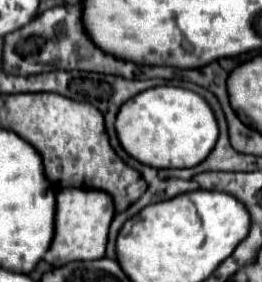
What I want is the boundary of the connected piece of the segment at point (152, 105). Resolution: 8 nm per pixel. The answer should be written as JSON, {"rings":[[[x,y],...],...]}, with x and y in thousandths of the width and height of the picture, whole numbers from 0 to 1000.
{"rings":[[[584,309],[477,358],[439,415],[462,521],[508,564],[592,599],[698,599],[760,585],[813,528],[836,472],[828,429],[775,344],[691,309]]]}

